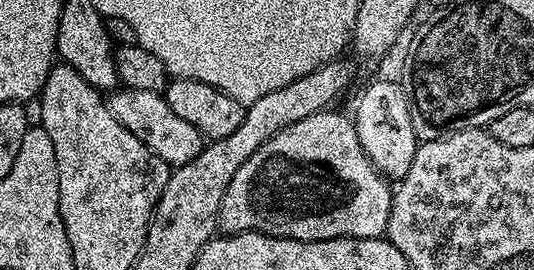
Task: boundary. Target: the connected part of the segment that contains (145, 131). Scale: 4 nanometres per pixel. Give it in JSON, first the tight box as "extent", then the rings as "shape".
{"extent":[108,87,204,167],"shape":[[[122,87],[109,94],[108,104],[112,115],[116,115],[116,119],[124,123],[124,127],[132,131],[132,135],[136,135],[140,143],[147,145],[157,157],[164,159],[167,165],[171,167],[187,165],[192,159],[196,159],[196,155],[202,153],[204,148],[202,133],[196,131],[192,123],[180,119],[180,115],[172,115],[172,107],[168,107],[163,94]]]}

